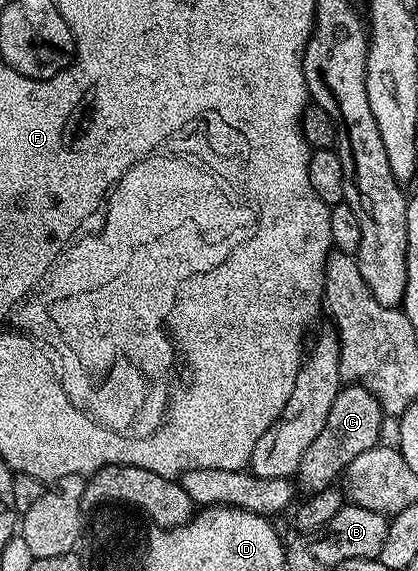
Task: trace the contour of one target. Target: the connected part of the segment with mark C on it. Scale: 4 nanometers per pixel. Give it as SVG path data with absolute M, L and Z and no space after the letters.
M361 384L340 387L337 398L333 398L329 418L325 418L325 427L301 457L301 466L297 473L298 487L302 491L304 488L304 493L307 494L322 492L330 487L340 477L347 464L357 458L357 454L365 454L365 450L380 443L383 420L385 421L383 407L369 389Z

